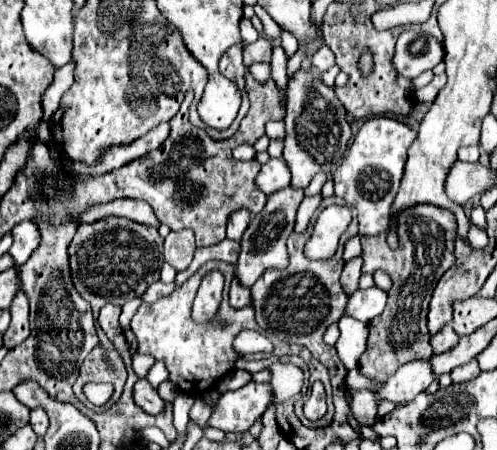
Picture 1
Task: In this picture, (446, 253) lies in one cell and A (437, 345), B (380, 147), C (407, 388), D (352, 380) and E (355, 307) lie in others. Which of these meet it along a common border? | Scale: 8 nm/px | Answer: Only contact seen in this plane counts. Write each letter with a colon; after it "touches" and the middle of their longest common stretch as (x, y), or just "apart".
A: touches (430, 345)
B: touches (375, 234)
C: touches (403, 365)
D: touches (368, 378)
E: touches (382, 311)

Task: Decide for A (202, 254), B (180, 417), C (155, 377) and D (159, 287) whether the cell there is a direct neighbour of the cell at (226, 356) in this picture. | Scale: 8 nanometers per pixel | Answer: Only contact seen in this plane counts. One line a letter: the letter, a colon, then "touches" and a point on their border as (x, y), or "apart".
A: touches (204, 263)
B: touches (187, 394)
C: touches (164, 366)
D: touches (160, 297)

